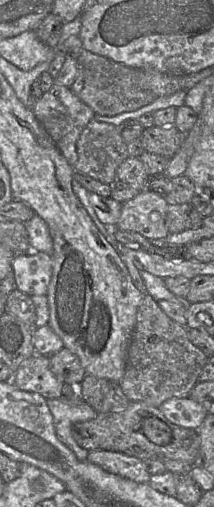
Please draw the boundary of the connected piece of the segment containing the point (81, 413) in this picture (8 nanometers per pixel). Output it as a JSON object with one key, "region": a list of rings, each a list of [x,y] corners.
{"region":[[[67,397],[47,399],[48,408],[53,416],[58,439],[67,446],[80,461],[85,461],[89,451],[81,448],[71,434],[74,423],[92,420],[98,414],[82,399]]]}

